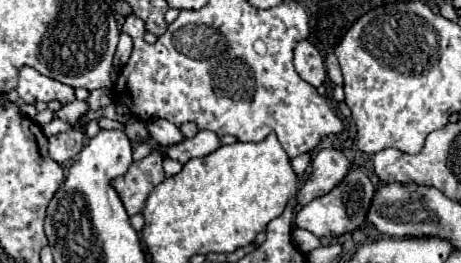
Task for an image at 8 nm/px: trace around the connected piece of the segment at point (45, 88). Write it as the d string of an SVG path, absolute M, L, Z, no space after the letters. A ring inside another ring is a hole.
M22 67L18 75L18 95L26 103L36 103L36 101L60 101L60 103L70 103L74 101L74 89L54 81L42 73L38 73L32 67Z

